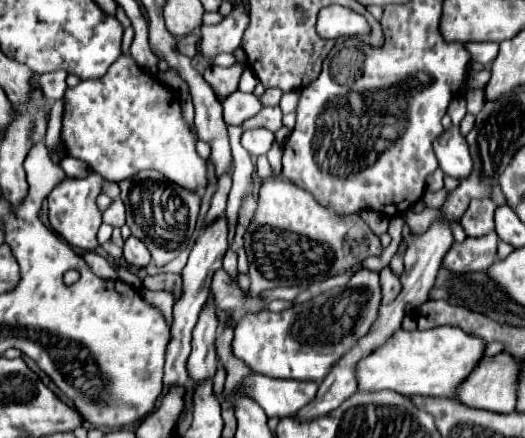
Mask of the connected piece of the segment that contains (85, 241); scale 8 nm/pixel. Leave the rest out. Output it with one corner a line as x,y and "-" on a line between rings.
90,173
84,179
66,177
54,191
48,195
48,209
50,209
50,227
72,247
80,251
94,251
98,247
96,233
102,225
102,211
96,205
96,197
100,195
100,185
104,179
96,173

